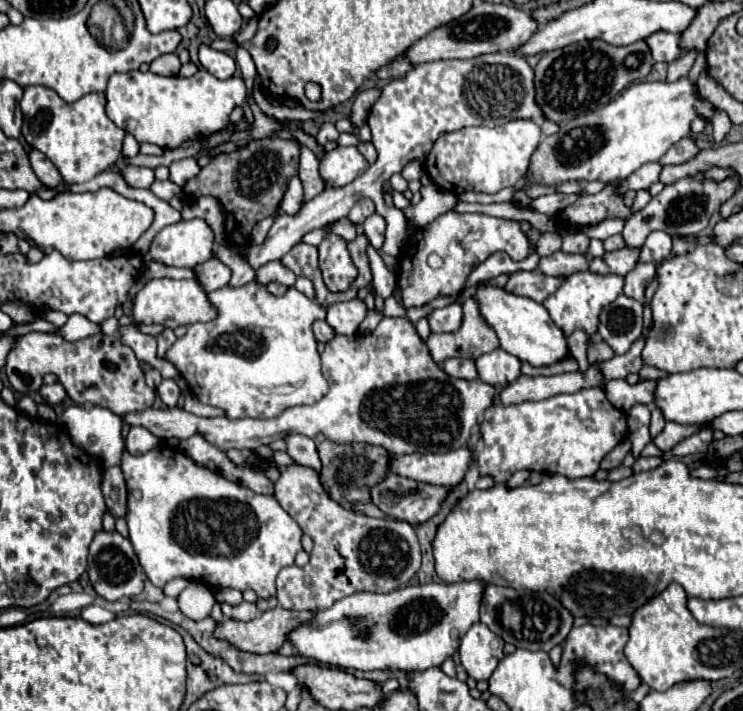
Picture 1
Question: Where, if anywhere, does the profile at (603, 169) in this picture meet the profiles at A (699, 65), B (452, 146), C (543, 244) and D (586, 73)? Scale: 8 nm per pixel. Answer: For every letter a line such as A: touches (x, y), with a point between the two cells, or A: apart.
A: touches (690, 81)
B: touches (533, 152)
C: apart
D: touches (604, 104)

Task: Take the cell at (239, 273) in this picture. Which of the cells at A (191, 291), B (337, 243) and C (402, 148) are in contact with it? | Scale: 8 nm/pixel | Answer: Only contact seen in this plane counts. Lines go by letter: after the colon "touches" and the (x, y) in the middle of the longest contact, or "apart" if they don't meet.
A: apart
B: apart
C: touches (248, 263)

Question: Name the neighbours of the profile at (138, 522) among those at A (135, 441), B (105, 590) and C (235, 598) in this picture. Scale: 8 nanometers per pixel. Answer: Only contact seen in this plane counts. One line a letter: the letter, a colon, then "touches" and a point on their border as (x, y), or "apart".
A: touches (143, 453)
B: touches (137, 556)
C: touches (228, 588)

